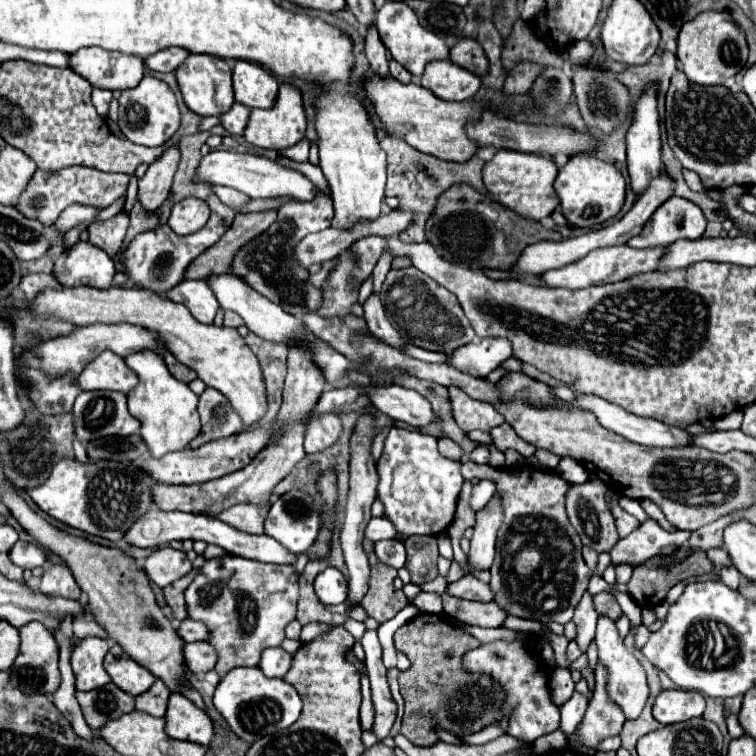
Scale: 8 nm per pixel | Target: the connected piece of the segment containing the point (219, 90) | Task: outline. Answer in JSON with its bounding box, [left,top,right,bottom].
[175,55,235,117]

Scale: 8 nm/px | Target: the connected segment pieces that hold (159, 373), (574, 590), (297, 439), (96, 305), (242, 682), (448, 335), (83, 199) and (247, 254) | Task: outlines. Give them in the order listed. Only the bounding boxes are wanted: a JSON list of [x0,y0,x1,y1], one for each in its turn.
[[125,351,199,457],[461,461,591,623],[151,347,325,513],[31,287,267,429],[213,667,303,743],[381,267,475,351],[13,167,129,225],[229,191,333,315]]

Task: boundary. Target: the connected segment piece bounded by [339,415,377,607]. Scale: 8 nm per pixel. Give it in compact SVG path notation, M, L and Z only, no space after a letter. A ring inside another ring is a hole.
M365 415L359 419L355 435L351 437L351 463L349 463L349 475L351 475L351 483L349 483L349 497L347 497L347 505L345 505L345 521L341 527L341 535L339 535L339 543L345 555L345 565L349 569L349 601L351 607L361 605L363 595L367 593L369 587L369 563L367 563L367 555L363 551L363 531L371 519L371 503L377 497L377 467L371 459L371 433L373 433L373 417Z

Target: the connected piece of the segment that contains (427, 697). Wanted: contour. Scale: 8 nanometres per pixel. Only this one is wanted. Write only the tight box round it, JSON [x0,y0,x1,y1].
[395,613,503,745]

